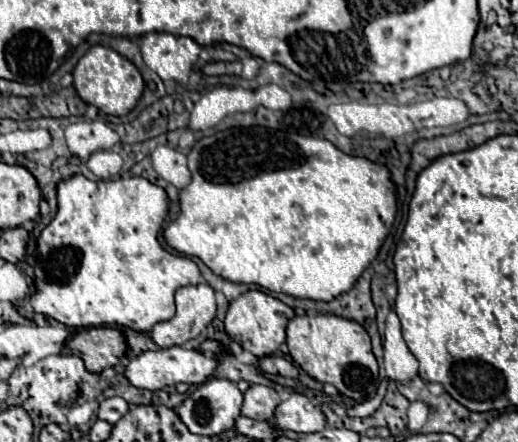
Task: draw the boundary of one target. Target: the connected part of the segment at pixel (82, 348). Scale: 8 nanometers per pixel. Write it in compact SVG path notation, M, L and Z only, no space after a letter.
M91 327L73 333L67 339L69 353L81 357L87 365L87 371L99 373L107 367L113 367L125 355L125 339L117 329L109 327Z

